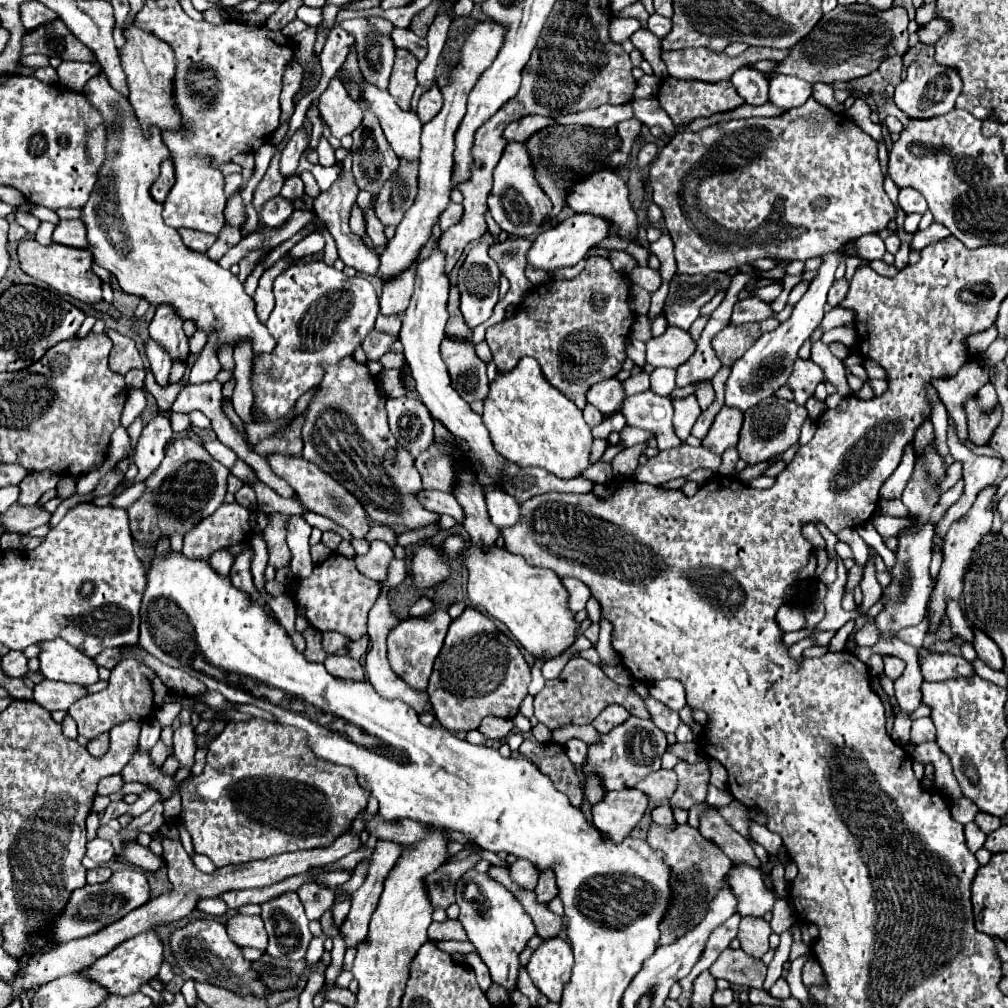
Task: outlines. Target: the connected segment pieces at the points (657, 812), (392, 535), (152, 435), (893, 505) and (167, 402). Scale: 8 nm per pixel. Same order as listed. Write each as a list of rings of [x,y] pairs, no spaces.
[[[666,803],[654,807],[654,809],[652,809],[652,821],[654,821],[654,823],[660,823],[660,825],[672,825],[672,823],[674,823],[672,809],[670,809]]]
[[[372,525],[370,533],[368,533],[368,539],[380,539],[380,541],[386,541],[390,547],[396,547],[396,537],[398,533],[386,525]]]
[[[156,415],[144,429],[142,435],[136,443],[134,455],[132,457],[121,460],[116,465],[116,473],[125,474],[129,465],[134,463],[138,465],[140,473],[138,473],[138,481],[144,481],[150,477],[150,473],[160,465],[160,461],[164,459],[164,449],[166,443],[172,439],[172,427],[170,421],[166,417]]]
[[[880,499],[875,515],[878,515],[878,509],[879,509],[879,515],[889,515],[892,517],[907,517],[908,516],[908,509],[907,507],[901,502],[900,499],[895,500],[888,500],[886,502],[886,499]]]
[[[145,371],[145,373],[144,387],[155,397],[158,411],[168,411],[176,399],[178,391],[184,388],[184,383],[178,381],[178,383],[172,383],[171,388],[163,388],[158,385],[151,371]]]

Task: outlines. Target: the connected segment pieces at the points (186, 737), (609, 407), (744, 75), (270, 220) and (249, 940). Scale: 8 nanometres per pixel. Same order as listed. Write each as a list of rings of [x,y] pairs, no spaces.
[[[180,725],[174,731],[174,755],[180,761],[180,767],[194,767],[194,753],[196,753],[196,733],[192,725]]]
[[[604,379],[592,385],[586,393],[586,401],[598,407],[602,413],[618,411],[624,401],[624,389],[618,379]]]
[[[742,65],[738,71],[734,71],[730,81],[746,103],[764,105],[768,101],[768,77],[762,71],[752,69],[750,65]]]
[[[280,195],[268,199],[264,205],[262,205],[262,221],[268,225],[268,227],[278,227],[282,225],[294,211],[294,205],[290,199],[284,199]]]
[[[236,913],[234,917],[228,919],[226,931],[228,931],[228,937],[240,947],[256,947],[262,951],[266,949],[268,937],[264,931],[264,923],[258,915]]]

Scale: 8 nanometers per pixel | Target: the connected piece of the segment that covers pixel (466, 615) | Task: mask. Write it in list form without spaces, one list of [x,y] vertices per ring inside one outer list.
[[[466,607],[464,613],[458,619],[454,619],[448,627],[444,647],[434,663],[434,671],[428,685],[428,697],[434,707],[436,719],[442,727],[450,731],[470,731],[478,729],[480,721],[488,715],[512,719],[518,713],[522,699],[528,695],[528,685],[530,685],[530,665],[524,659],[520,647],[504,631],[500,631],[496,623],[490,621],[486,615],[482,615],[472,607]]]

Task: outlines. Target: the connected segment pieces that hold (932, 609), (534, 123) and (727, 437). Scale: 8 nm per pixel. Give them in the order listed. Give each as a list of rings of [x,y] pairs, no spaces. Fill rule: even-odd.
[[[988,485],[986,489],[982,489],[978,493],[974,505],[960,519],[956,519],[952,523],[952,527],[948,529],[948,533],[944,537],[944,549],[942,549],[944,551],[944,561],[942,561],[942,567],[940,567],[940,573],[938,573],[938,579],[936,579],[936,587],[934,587],[932,599],[928,603],[928,613],[926,613],[928,635],[936,635],[938,629],[942,627],[944,617],[946,617],[946,605],[948,605],[948,601],[958,601],[960,595],[962,595],[964,577],[968,573],[968,567],[972,565],[974,553],[980,547],[982,539],[988,535],[988,531],[992,527],[992,521],[994,521],[994,509],[996,509],[994,497],[996,497],[996,491],[998,491],[996,485]]]
[[[526,115],[526,117],[510,123],[508,129],[504,129],[504,137],[506,137],[506,141],[524,143],[532,133],[536,133],[548,125],[554,125],[554,119],[540,117],[540,115]]]
[[[724,407],[716,415],[708,435],[702,439],[702,447],[716,455],[722,455],[726,449],[738,445],[740,427],[742,427],[742,411],[736,411],[736,407]]]

